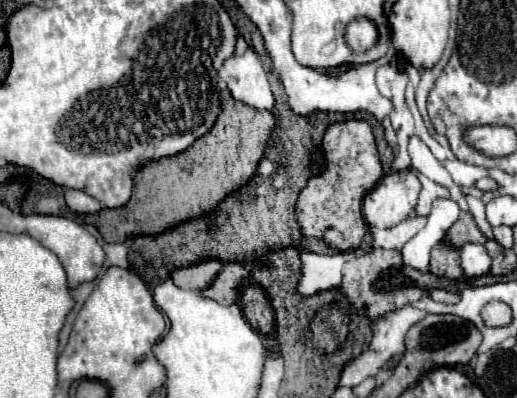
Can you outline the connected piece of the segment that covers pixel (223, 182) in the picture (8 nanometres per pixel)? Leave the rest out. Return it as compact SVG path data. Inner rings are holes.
M222 90L220 94L220 108L222 110L212 130L198 138L188 150L160 160L150 160L138 170L128 204L116 210L102 208L96 214L94 226L98 228L104 242L114 244L136 236L162 234L164 230L180 222L212 212L226 194L238 190L250 180L260 158L264 156L268 136L274 128L274 116L268 110L259 111L250 106L248 114L240 114L236 100L232 98L232 94L228 94L228 90Z

